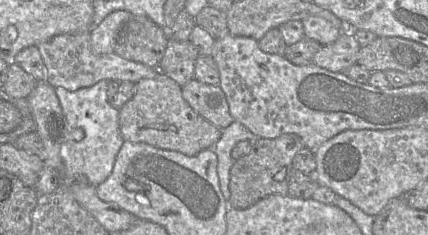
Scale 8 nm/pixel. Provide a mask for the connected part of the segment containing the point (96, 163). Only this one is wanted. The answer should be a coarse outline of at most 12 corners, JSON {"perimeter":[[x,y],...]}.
{"perimeter":[[108,80],[55,87],[81,141],[60,148],[63,182],[98,186],[124,143]]}

